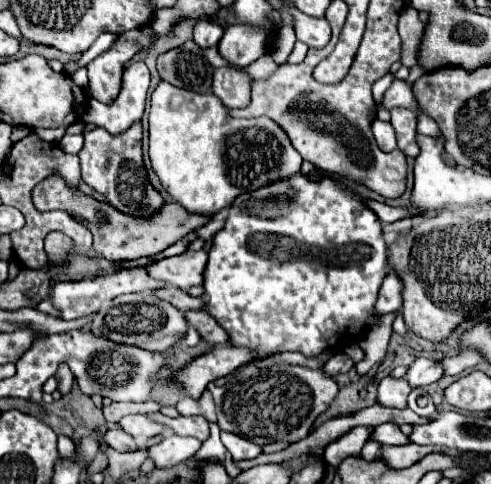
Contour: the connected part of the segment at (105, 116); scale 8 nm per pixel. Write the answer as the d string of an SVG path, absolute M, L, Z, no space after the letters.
M143 61L131 63L123 73L123 89L109 105L97 99L89 99L83 113L83 121L95 127L103 127L111 135L125 133L133 123L141 121L145 109L145 97L149 89L149 69Z

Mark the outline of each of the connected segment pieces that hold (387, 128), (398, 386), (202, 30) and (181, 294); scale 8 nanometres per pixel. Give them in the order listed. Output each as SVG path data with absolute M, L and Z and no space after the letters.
M375 119L375 121L373 121L373 135L375 135L377 145L379 145L383 151L393 151L393 149L397 149L395 129L393 129L393 125L391 125L389 121Z
M385 377L379 383L379 405L393 407L393 409L405 409L409 393L411 393L411 387L405 379Z
M199 19L195 23L195 29L193 29L193 41L199 45L199 47L215 47L221 37L223 37L223 27L209 21L209 19Z
M161 287L153 291L155 297L169 301L173 307L177 307L179 311L189 311L189 309L201 309L201 299L187 295L187 291L181 291L177 287Z

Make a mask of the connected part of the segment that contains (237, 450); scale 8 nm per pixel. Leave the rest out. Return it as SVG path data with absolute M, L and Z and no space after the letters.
M221 431L221 441L227 447L227 451L233 455L235 461L239 461L239 459L255 459L261 453L261 447L253 445L251 441L247 441L243 437L227 433L227 431Z

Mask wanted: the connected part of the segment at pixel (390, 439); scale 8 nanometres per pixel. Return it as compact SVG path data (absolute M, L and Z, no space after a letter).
M391 423L381 425L381 427L375 427L369 439L371 441L379 441L379 443L387 443L387 445L403 445L403 443L409 443L407 435L403 435L399 431L399 427L397 425L391 425Z

